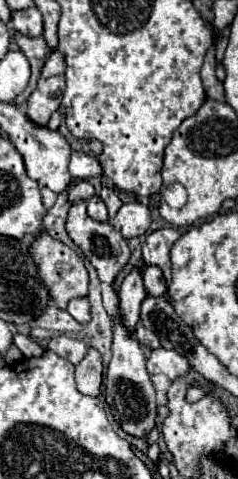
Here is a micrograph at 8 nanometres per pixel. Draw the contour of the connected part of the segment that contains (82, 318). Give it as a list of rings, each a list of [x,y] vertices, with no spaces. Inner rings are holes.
[[[86,297],[84,299],[72,299],[68,303],[68,313],[80,323],[88,323],[90,321],[90,303],[88,303],[88,299]]]

